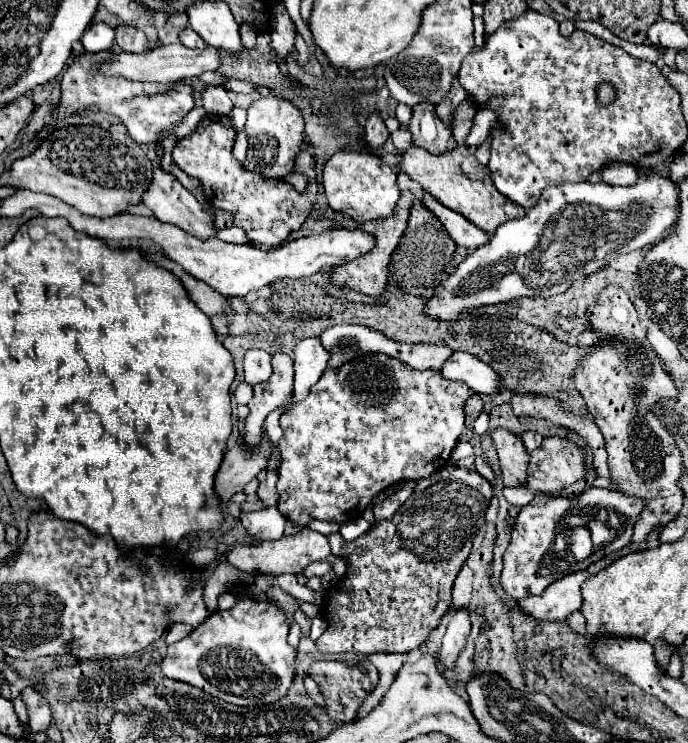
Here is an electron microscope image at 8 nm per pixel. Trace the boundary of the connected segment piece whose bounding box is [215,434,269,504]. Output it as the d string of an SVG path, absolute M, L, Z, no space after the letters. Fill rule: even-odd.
M263 434L263 442L257 450L247 450L243 446L233 446L225 450L223 462L215 474L215 496L219 502L231 500L237 492L243 492L245 484L251 482L267 466L269 438Z

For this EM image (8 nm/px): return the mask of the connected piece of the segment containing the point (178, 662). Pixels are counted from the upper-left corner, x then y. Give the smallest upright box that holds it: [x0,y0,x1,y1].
[161,584,297,704]

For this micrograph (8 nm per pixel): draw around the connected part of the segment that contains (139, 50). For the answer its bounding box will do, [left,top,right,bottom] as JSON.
[115,24,151,54]

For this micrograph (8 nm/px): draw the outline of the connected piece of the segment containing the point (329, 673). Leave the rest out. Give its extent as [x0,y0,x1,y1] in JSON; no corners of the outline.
[307,662,379,724]

